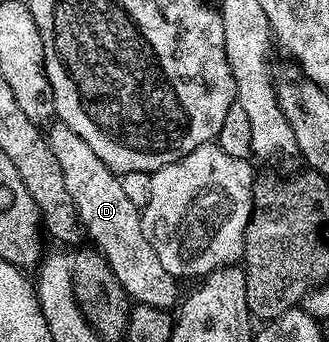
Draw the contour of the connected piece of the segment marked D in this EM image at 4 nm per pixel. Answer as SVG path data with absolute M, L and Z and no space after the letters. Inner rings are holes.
M54 121L49 128L49 147L51 152L55 152L55 160L59 160L63 180L67 183L67 192L71 192L71 200L75 200L81 228L88 241L90 238L93 241L90 243L105 257L107 264L111 264L115 280L123 284L125 293L134 303L172 311L179 302L178 283L170 274L165 273L163 264L159 264L159 256L155 256L155 248L147 244L147 236L143 236L141 227L141 211L127 196L127 192L123 192L121 178L109 170L107 164L103 164L103 160L99 160L99 156L91 152L87 140L67 128L65 122Z

